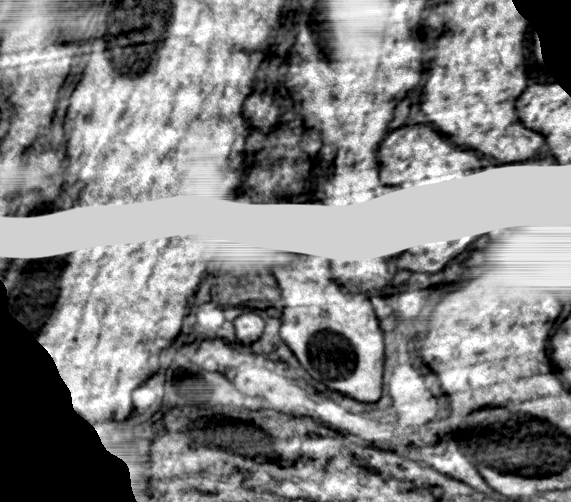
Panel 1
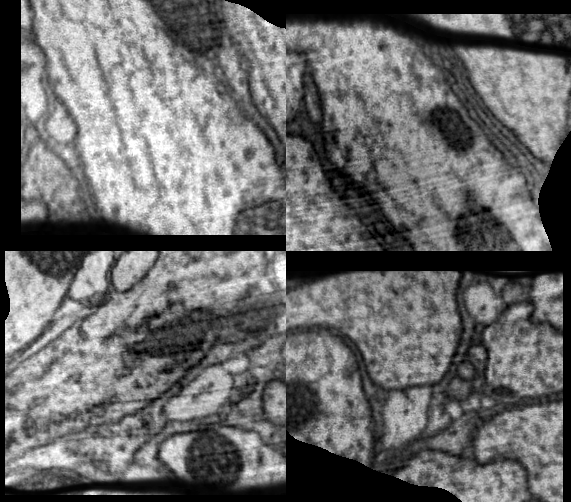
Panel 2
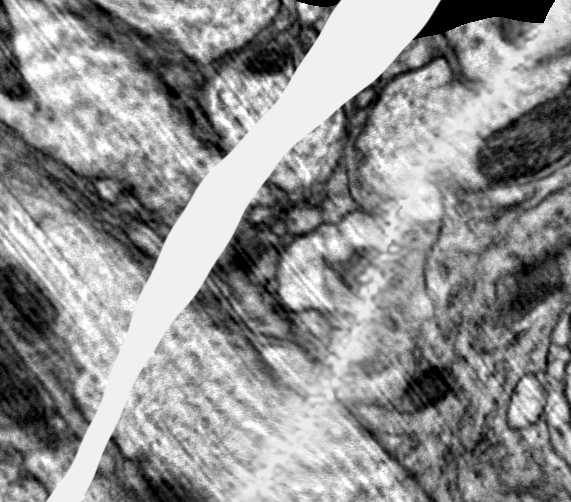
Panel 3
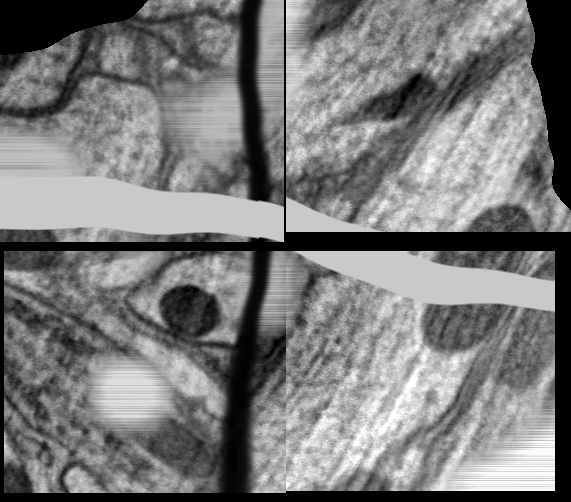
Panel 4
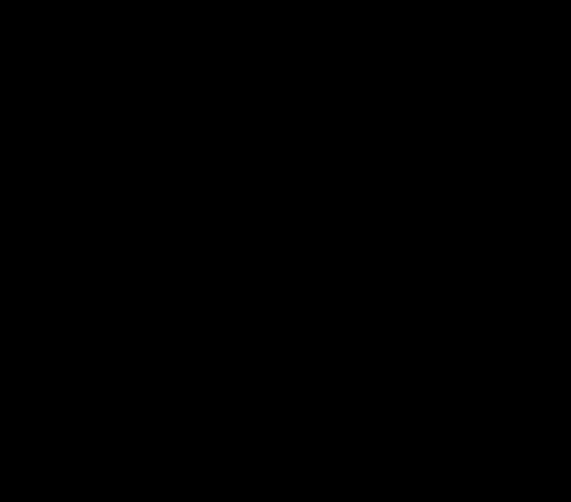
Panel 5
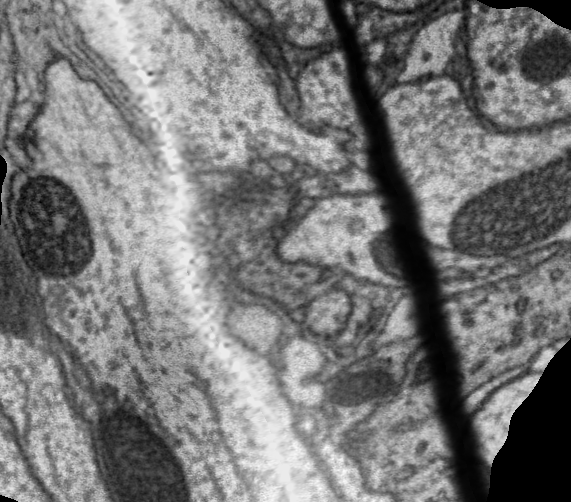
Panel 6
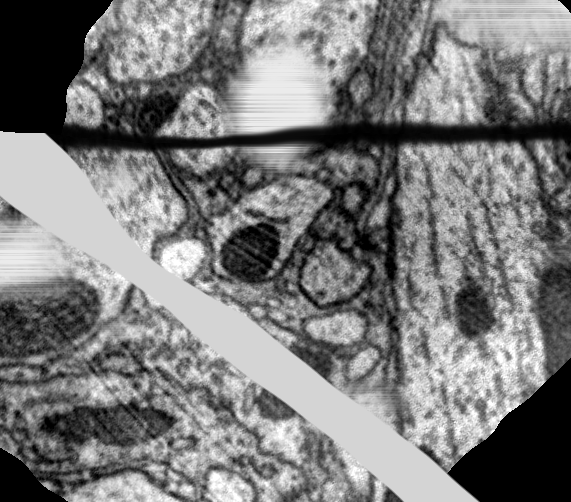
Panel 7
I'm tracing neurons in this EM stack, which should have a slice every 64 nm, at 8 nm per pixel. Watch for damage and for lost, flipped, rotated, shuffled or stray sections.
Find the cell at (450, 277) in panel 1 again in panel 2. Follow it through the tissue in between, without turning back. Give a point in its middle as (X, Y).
(475, 355)

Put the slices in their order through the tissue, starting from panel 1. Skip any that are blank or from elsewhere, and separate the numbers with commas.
1, 4, 2, 6, 3, 7

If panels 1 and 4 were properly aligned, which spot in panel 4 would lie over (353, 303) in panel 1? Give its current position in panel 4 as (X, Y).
(217, 265)

